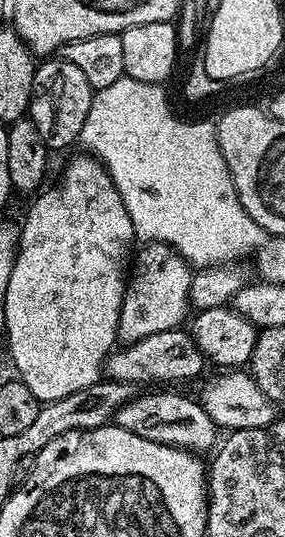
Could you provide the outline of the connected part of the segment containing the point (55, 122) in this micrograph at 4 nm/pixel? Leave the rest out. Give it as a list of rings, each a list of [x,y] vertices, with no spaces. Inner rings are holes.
[[[47,57],[35,68],[29,117],[33,125],[37,125],[37,133],[52,151],[59,151],[78,140],[81,129],[85,125],[85,117],[89,117],[89,105],[93,101],[95,91],[89,85],[85,73],[77,69],[62,57]]]

